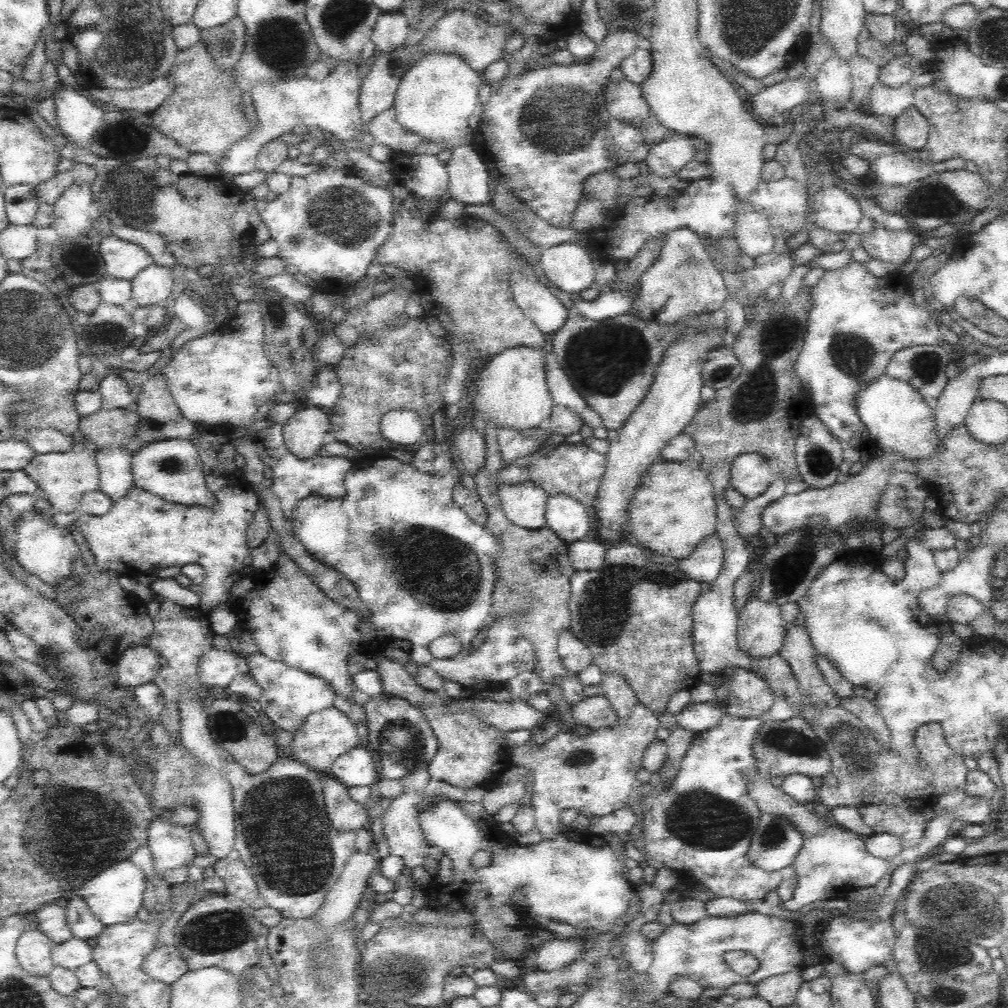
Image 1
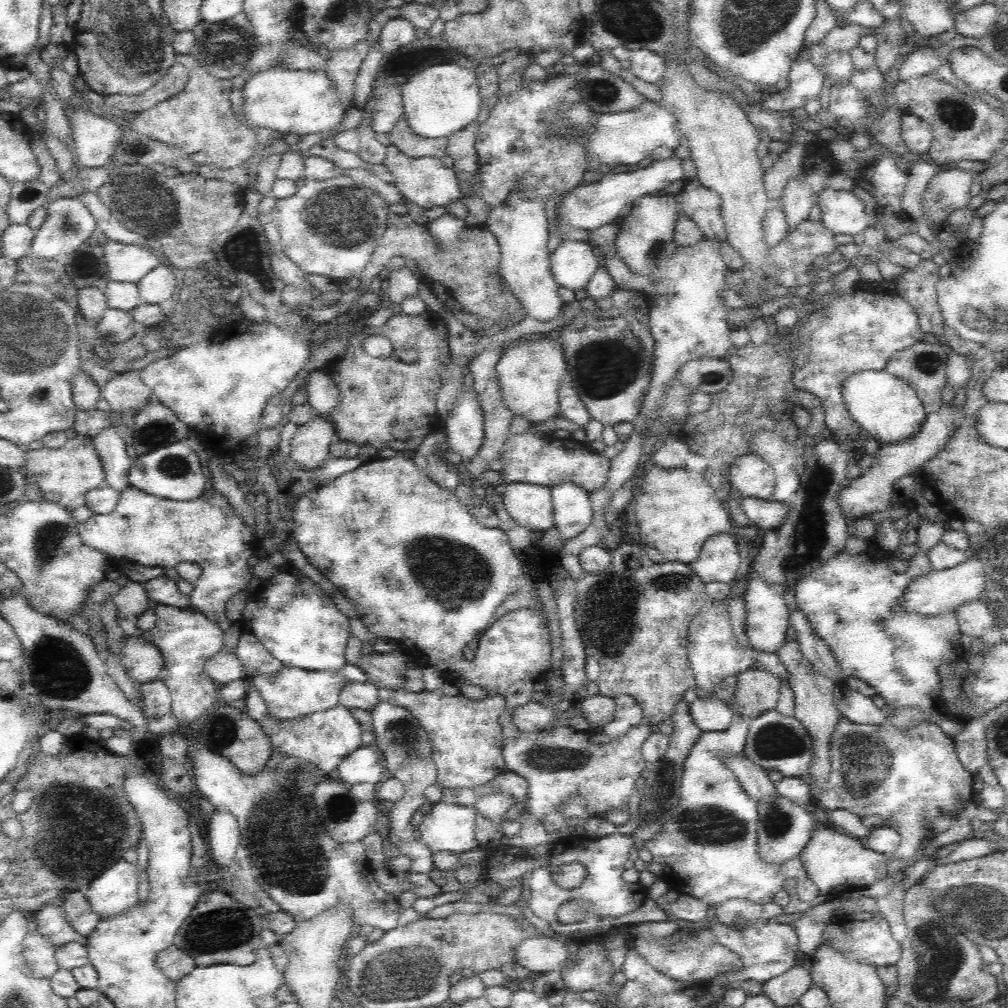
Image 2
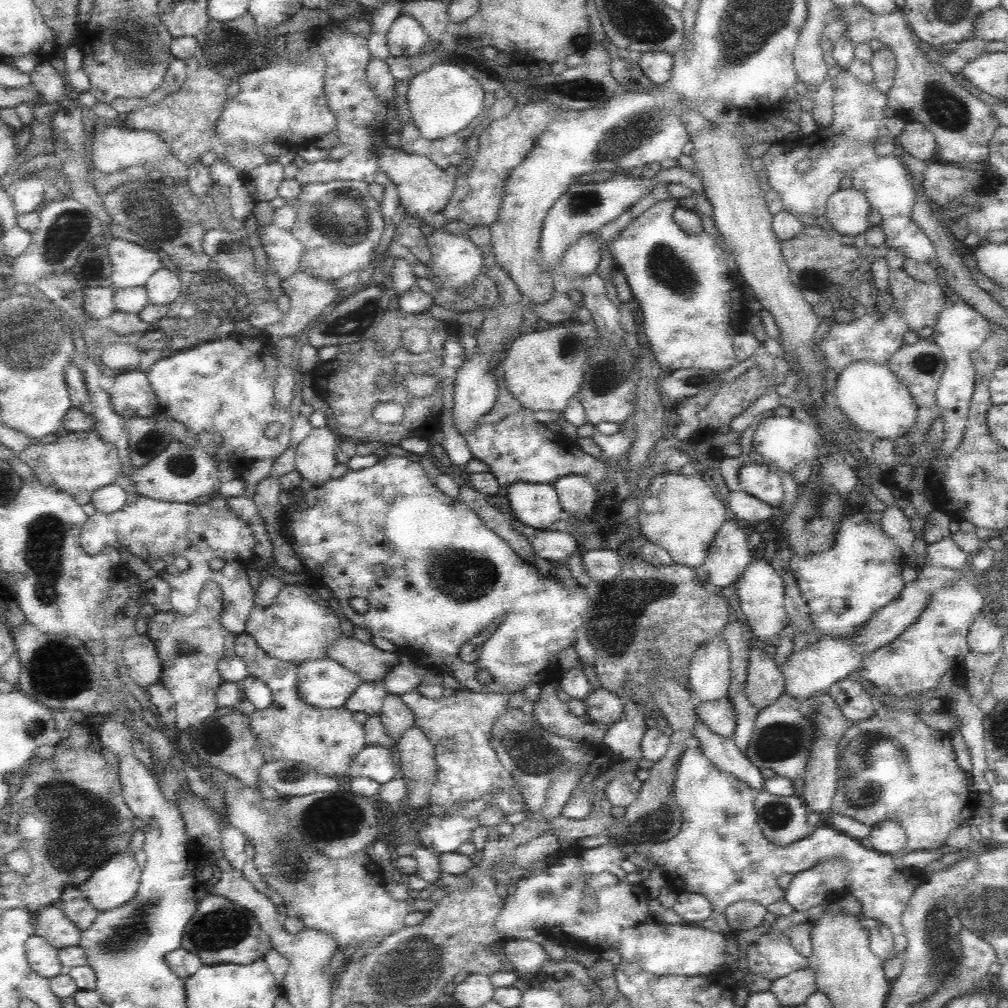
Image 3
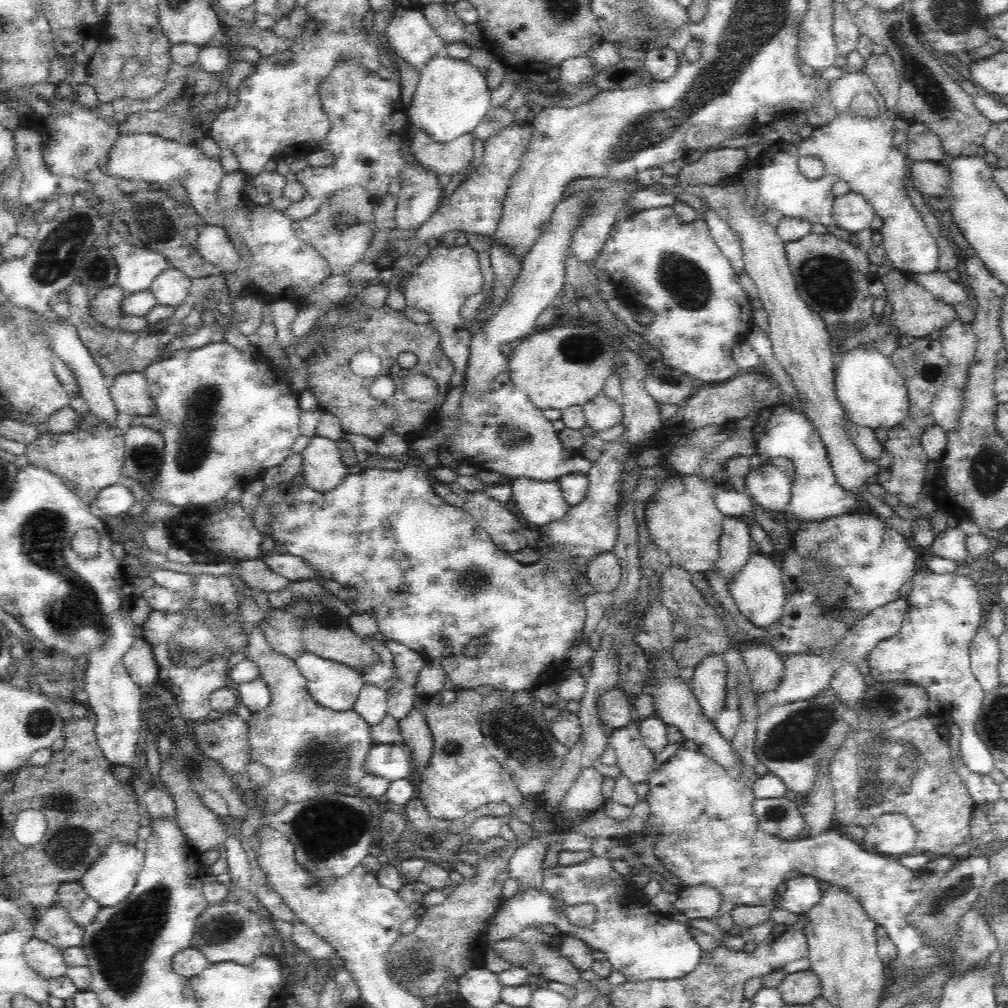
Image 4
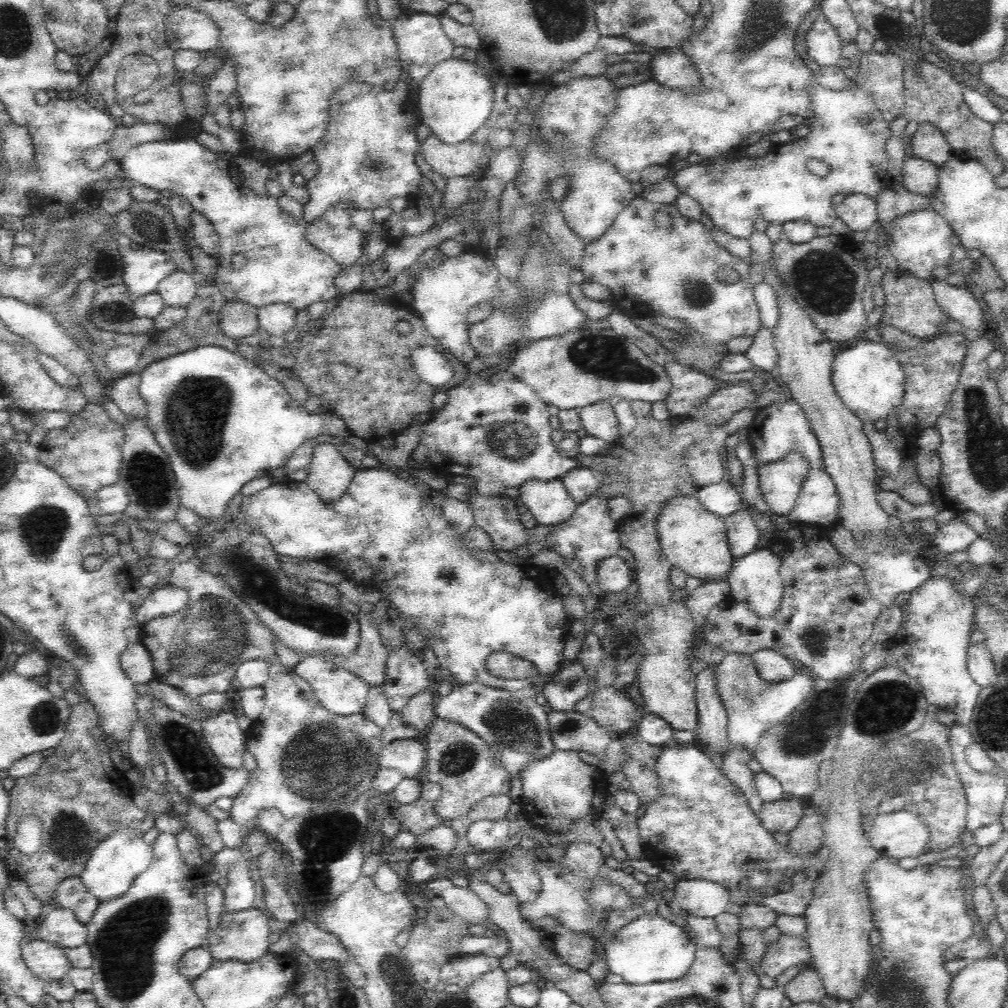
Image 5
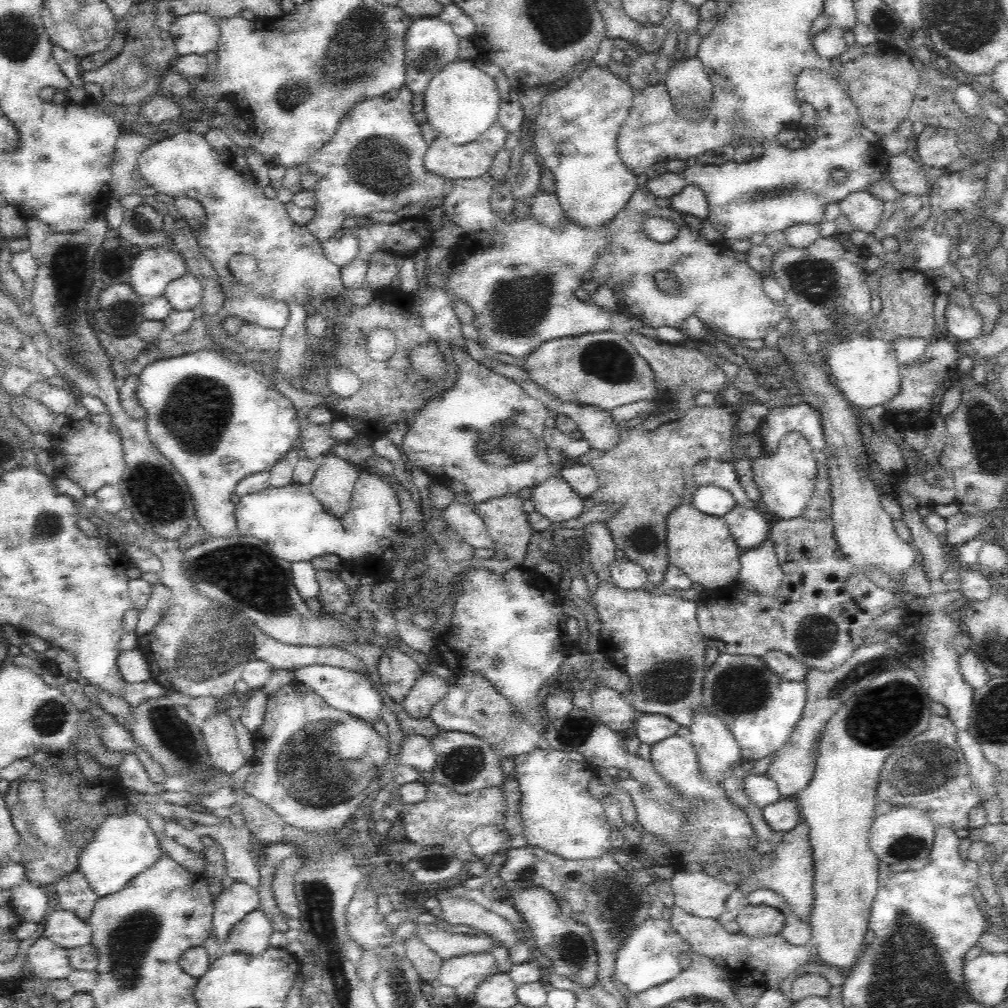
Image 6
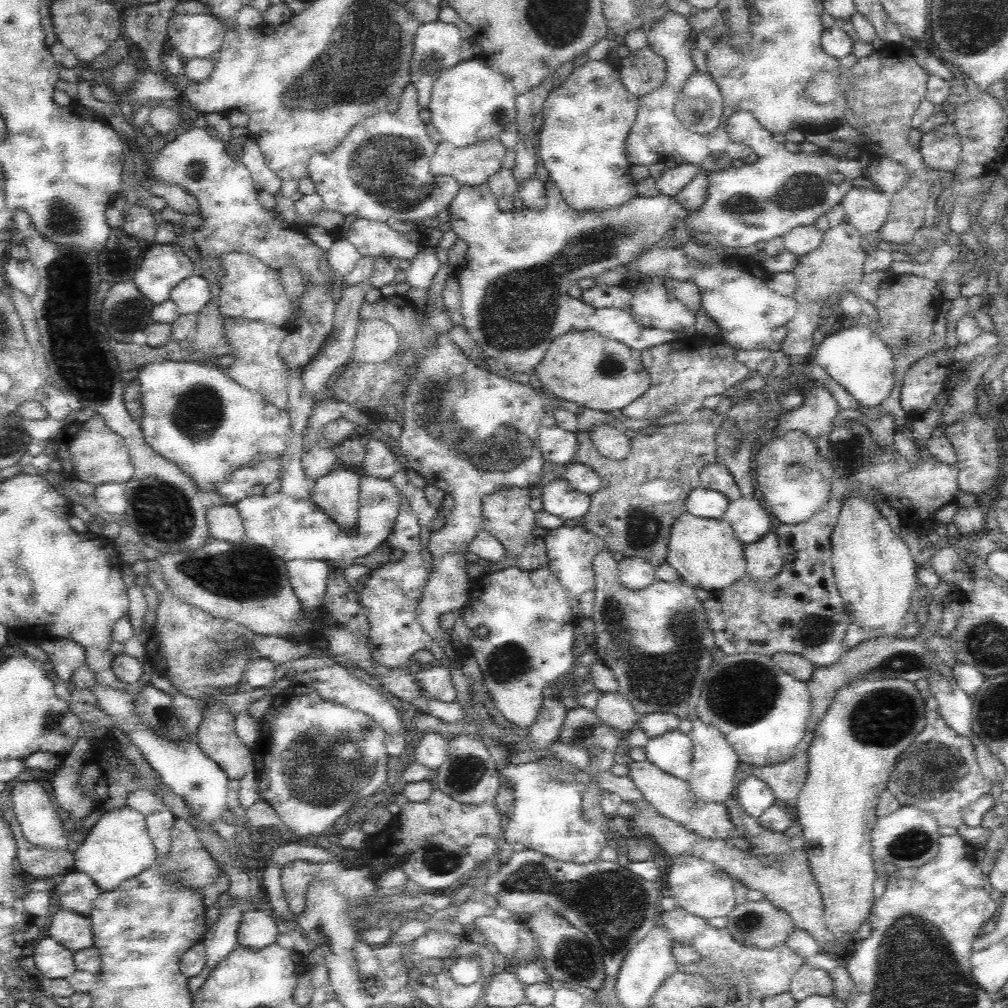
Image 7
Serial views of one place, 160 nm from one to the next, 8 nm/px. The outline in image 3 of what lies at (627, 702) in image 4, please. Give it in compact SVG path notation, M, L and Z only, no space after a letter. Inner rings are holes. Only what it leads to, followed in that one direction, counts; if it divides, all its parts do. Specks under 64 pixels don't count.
M601 686L592 689L584 700L587 709L586 717L594 723L612 725L618 722L623 714L623 701L613 692L604 690Z

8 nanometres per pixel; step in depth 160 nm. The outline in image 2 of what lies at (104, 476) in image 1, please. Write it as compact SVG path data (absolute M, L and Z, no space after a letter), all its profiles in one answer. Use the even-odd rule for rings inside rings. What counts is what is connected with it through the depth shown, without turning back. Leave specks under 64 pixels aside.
M110 427L93 438L93 445L102 461L106 483L121 492L129 485L129 470L132 466L132 460L126 452L126 442L115 427Z

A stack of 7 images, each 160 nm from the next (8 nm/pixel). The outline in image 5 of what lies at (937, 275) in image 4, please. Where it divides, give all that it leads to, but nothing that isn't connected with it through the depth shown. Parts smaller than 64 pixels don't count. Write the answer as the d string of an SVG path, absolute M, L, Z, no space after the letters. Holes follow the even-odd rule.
M936 279L930 280L932 290L935 292L937 304L944 310L944 314L948 315L952 321L960 322L963 326L962 331L966 328L971 328L977 331L984 329L987 319L984 318L982 308L978 303L978 294L971 286L955 286L948 285L945 281L939 282Z

